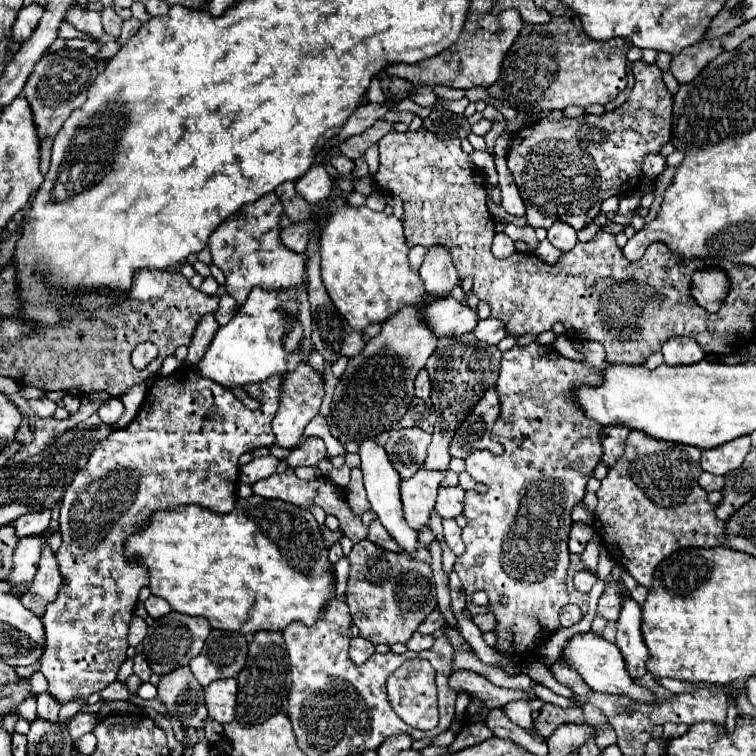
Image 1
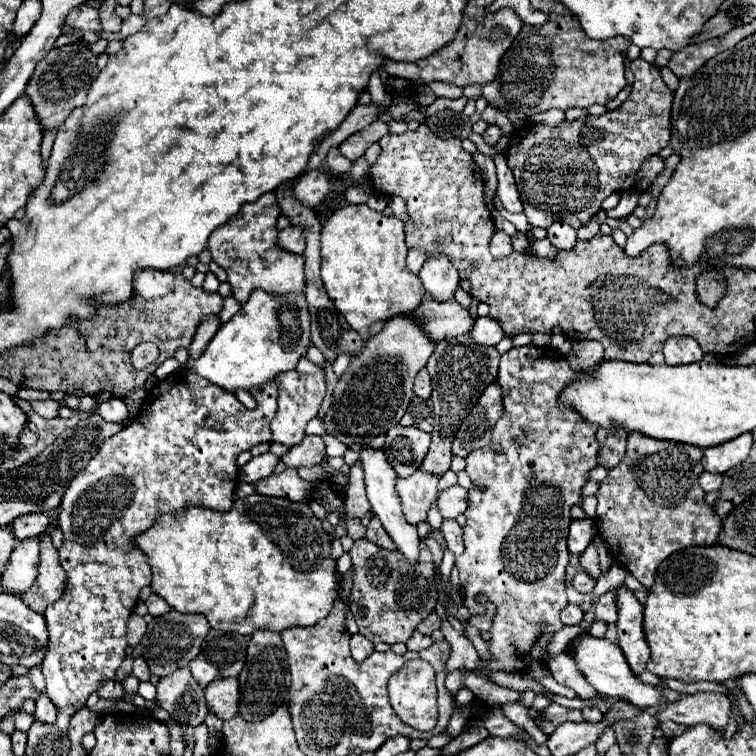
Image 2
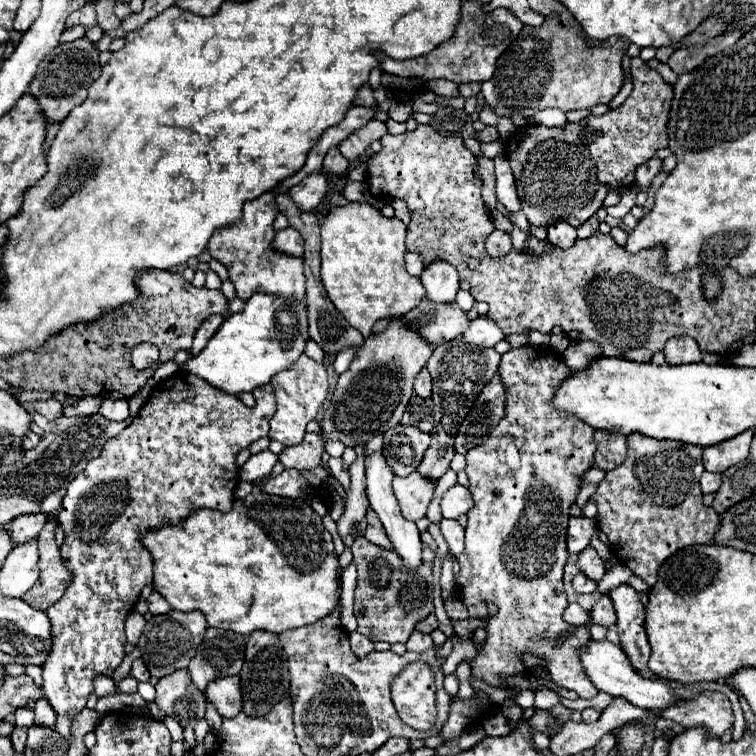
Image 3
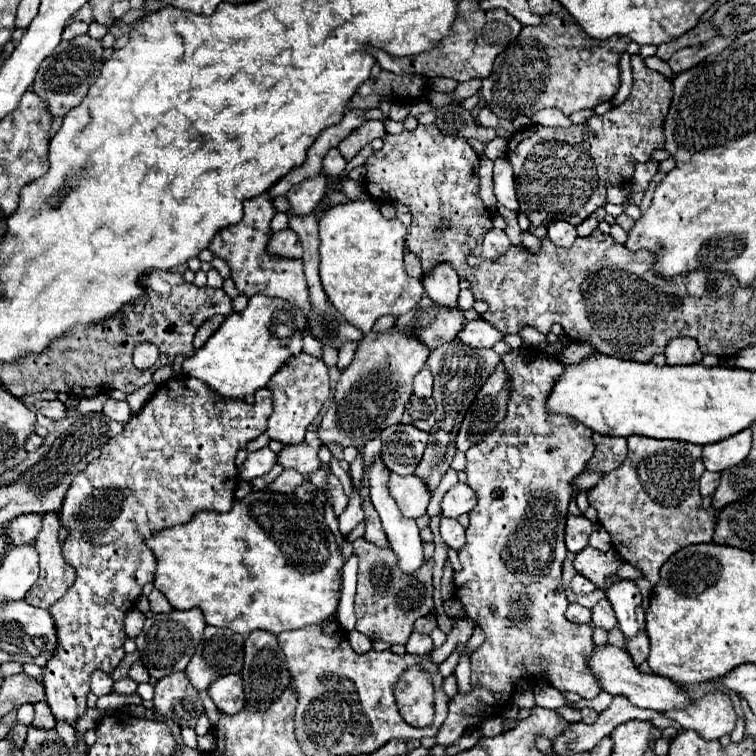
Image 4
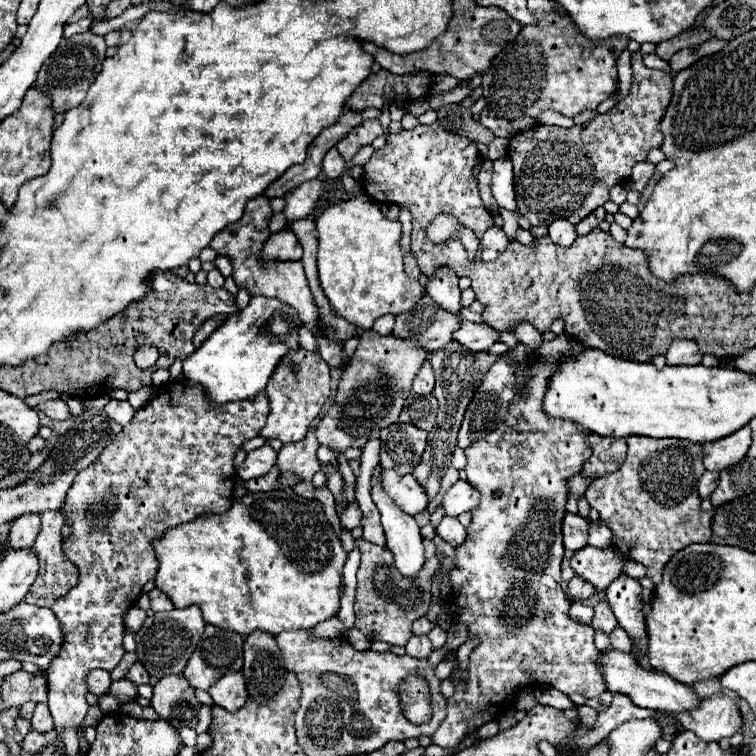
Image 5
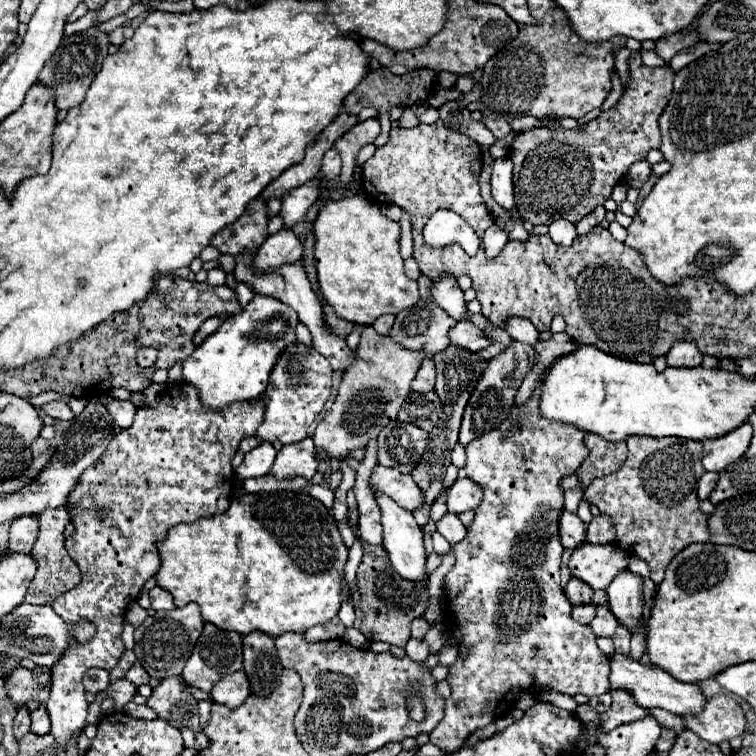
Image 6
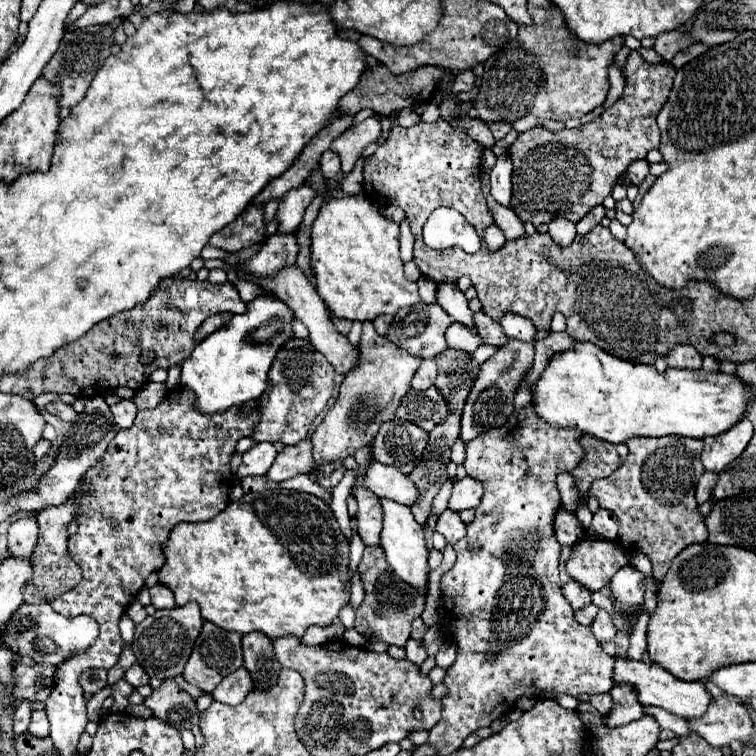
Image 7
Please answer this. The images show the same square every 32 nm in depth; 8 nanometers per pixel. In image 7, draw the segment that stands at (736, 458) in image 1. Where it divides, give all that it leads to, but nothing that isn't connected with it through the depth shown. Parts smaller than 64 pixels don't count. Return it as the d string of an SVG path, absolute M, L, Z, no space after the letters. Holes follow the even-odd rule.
M742 418L728 432L720 436L706 436L702 450L702 464L710 472L722 472L732 460L736 460L752 438L752 422Z

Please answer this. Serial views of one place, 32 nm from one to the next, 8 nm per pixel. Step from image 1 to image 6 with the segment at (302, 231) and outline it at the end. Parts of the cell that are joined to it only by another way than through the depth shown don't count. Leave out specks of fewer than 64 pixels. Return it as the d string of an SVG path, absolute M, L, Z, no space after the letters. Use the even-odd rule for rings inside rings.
M280 230L278 234L268 236L252 260L252 268L268 274L284 264L298 262L302 256L302 244L292 230Z

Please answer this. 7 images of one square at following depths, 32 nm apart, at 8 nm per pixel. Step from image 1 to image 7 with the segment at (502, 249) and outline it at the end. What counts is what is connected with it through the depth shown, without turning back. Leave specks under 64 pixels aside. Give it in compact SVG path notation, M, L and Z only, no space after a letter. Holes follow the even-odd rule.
M492 224L492 226L488 226L488 228L484 230L484 242L488 244L488 248L498 250L498 248L506 242L506 238L504 238L504 232L502 232L496 224Z

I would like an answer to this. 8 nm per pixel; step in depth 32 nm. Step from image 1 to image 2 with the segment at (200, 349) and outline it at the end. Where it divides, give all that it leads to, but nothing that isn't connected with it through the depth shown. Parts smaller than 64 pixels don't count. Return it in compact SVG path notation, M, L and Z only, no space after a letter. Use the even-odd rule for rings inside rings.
M210 314L210 316L206 316L202 322L200 322L200 326L198 326L198 330L196 330L196 334L194 334L194 340L192 340L192 346L188 348L188 352L190 352L190 358L198 358L202 352L204 352L204 348L208 346L208 342L212 340L212 336L216 334L216 330L220 328L220 318L216 316L216 314Z

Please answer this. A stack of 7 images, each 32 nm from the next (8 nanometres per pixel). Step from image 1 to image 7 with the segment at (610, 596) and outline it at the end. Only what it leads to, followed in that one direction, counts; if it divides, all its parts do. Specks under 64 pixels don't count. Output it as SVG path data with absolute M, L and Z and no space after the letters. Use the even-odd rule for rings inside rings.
M600 610L596 620L592 622L592 632L596 636L598 642L604 642L604 640L614 640L616 638L616 628L612 624L612 618L606 610Z

